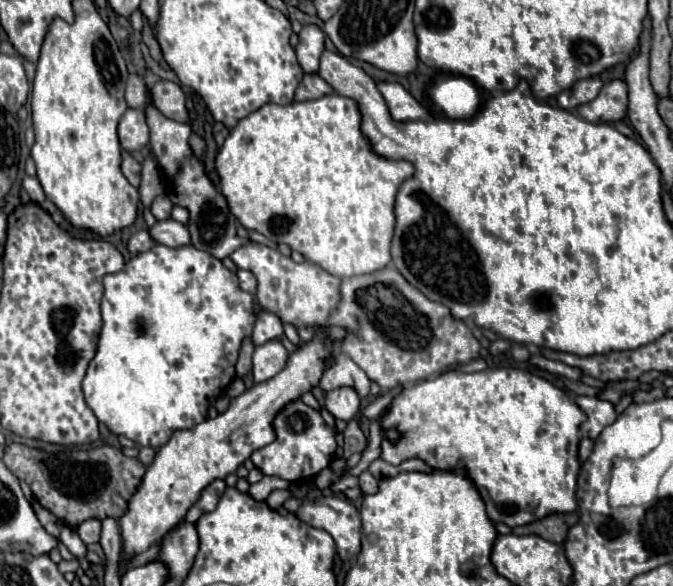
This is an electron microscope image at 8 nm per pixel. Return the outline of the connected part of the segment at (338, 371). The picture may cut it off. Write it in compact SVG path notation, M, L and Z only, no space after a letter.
M332 353L334 363L328 365L320 377L320 387L324 391L332 391L338 387L354 387L360 397L370 393L370 379L368 375L344 353Z

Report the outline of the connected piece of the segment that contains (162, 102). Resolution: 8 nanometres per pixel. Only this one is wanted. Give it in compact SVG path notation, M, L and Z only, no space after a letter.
M158 81L150 91L152 91L152 97L154 97L154 105L160 109L160 113L164 113L168 119L174 119L178 123L188 121L184 91L180 89L178 83Z

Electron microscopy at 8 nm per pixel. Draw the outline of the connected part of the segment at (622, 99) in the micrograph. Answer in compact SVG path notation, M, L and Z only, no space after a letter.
M610 81L602 87L602 91L594 101L578 105L576 113L592 123L608 123L608 121L620 121L626 115L626 107L628 107L626 83Z

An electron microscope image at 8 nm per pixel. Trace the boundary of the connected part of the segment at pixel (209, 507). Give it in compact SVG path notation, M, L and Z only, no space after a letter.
M222 479L212 481L212 483L202 491L200 499L188 509L184 521L195 524L196 519L200 519L200 515L204 515L204 513L208 513L208 511L214 511L214 507L216 507L220 495L224 493L224 489L226 489L226 483L224 483Z

